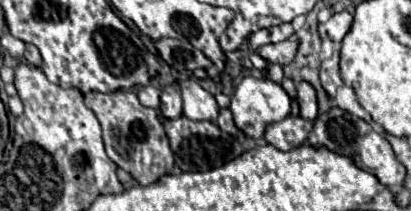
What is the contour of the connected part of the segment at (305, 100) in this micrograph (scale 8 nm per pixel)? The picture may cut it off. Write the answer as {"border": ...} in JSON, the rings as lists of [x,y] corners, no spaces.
{"border":[[[301,81],[297,87],[297,95],[299,95],[299,107],[301,107],[301,117],[313,121],[317,117],[317,93],[313,89],[311,83]]]}

